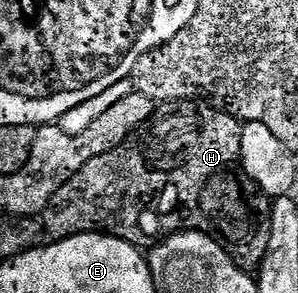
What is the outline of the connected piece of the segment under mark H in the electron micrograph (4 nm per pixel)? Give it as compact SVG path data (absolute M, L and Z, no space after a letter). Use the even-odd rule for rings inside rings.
M199 98L173 100L156 107L155 113L131 137L125 142L121 142L121 146L117 146L113 150L109 150L105 154L85 162L85 166L81 166L81 170L77 170L77 174L73 174L73 178L69 178L69 182L65 182L65 186L61 186L61 190L57 190L57 194L53 194L49 206L41 214L41 221L46 235L52 241L56 241L80 236L86 232L102 232L104 236L116 236L122 240L128 240L133 245L144 246L143 244L148 243L147 245L150 245L160 238L174 236L177 232L205 232L208 236L215 237L223 245L223 249L231 255L231 259L243 271L254 273L259 265L262 264L265 254L269 250L272 201L255 185L253 178L249 178L249 174L245 174L243 159L241 158L242 133L243 124L236 120L234 116L224 112L222 108L216 108L214 104L204 102Z

